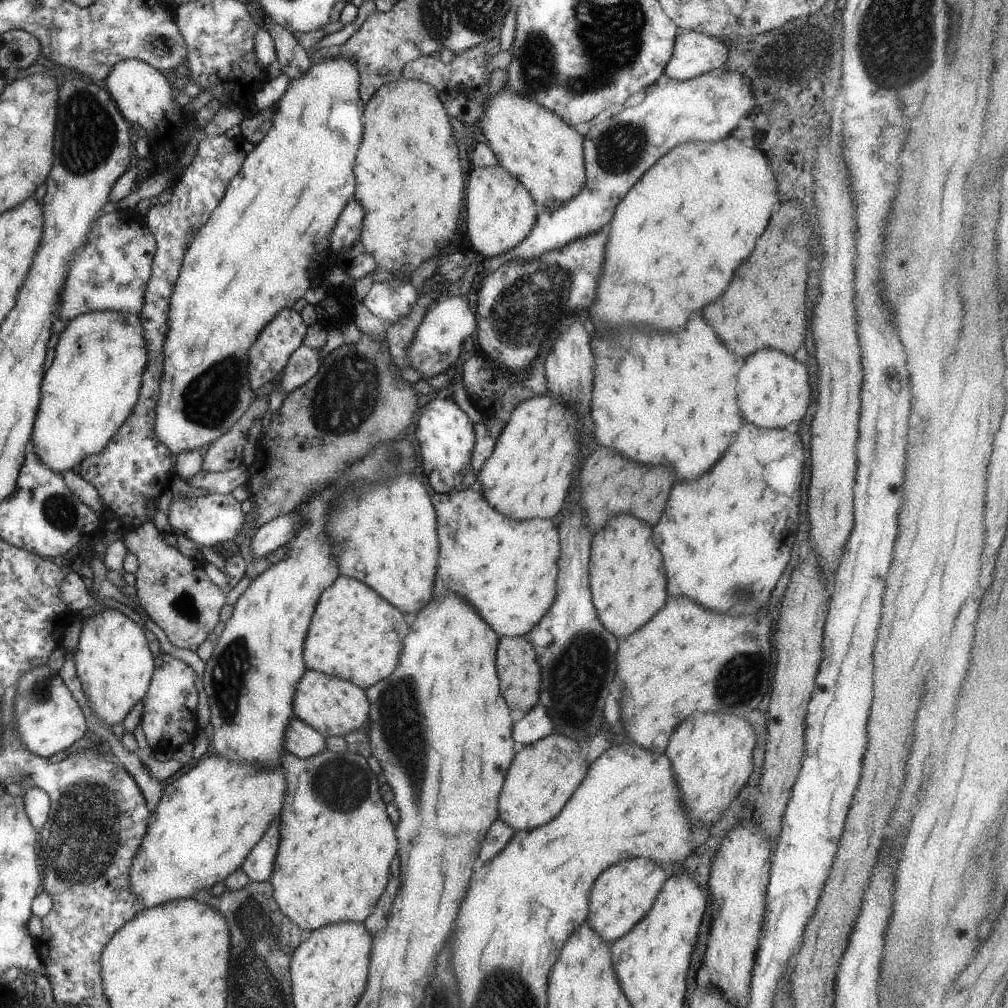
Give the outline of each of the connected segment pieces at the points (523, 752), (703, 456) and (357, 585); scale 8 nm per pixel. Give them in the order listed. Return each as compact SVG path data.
M551 733L531 744L515 748L515 758L505 774L499 792L499 816L513 830L531 830L549 822L569 796L575 792L586 775L588 766L582 765L581 756L575 752L575 742L559 733Z
M699 312L691 316L685 328L677 334L645 334L645 328L622 328L617 334L609 329L605 331L605 336L591 338L595 380L590 416L596 446L613 448L621 456L627 456L638 464L671 466L677 480L695 480L709 470L717 458L721 458L741 426L741 415L737 412L735 400L735 374L743 360L725 350Z
M339 575L323 589L304 638L302 659L306 669L353 683L365 690L389 676L397 666L402 638L410 619L400 609L358 580Z

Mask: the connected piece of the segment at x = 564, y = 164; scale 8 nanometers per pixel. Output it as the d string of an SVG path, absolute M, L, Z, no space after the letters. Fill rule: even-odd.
M502 89L496 96L487 96L484 99L480 121L487 146L493 151L498 164L526 188L539 213L556 209L558 205L562 205L580 191L585 180L582 136L552 110L538 105L525 96Z

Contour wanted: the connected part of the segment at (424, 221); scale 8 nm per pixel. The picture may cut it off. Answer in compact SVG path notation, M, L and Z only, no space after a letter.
M419 79L389 81L377 88L364 104L364 111L362 112L363 138L361 138L361 144L359 144L359 150L357 150L357 156L355 156L355 168L353 168L353 172L355 172L355 200L365 210L359 242L364 246L366 253L374 258L375 270L386 272L387 276L408 277L421 262L437 253L443 246L448 243L451 244L451 240L454 242L457 237L454 230L457 226L457 214L459 214L459 208L461 208L461 198L464 197L464 181L448 118L441 101L438 99L437 91Z

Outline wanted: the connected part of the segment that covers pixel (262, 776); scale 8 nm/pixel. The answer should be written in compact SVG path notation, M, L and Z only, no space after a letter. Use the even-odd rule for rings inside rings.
M207 753L195 764L193 768L181 774L171 784L165 786L161 793L159 804L151 811L148 827L143 835L139 848L135 851L134 857L130 864L129 886L132 895L142 900L144 908L158 905L159 903L166 903L173 899L189 899L193 898L193 894L201 888L212 887L217 882L224 880L234 870L241 866L243 859L247 856L250 848L260 839L260 836L265 832L268 824L278 816L280 813L285 792L290 789L286 784L286 776L283 770L279 767L266 769L265 767L256 767L249 763L243 762L229 762L229 760L221 760L219 756L209 756Z

